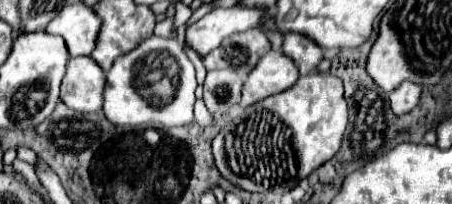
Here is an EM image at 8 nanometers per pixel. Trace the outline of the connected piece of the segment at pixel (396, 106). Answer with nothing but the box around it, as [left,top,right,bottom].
[389,81,421,115]

